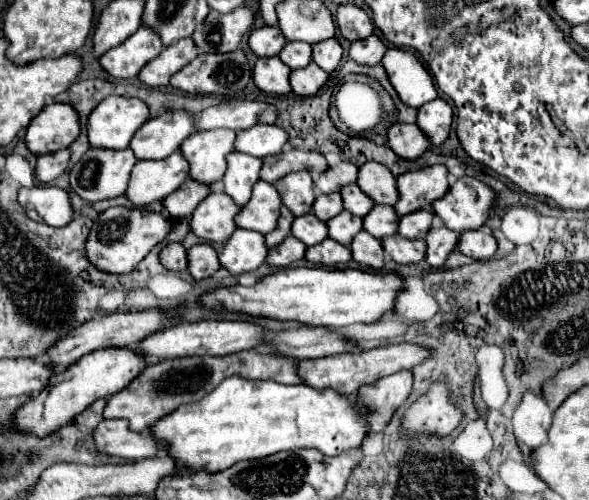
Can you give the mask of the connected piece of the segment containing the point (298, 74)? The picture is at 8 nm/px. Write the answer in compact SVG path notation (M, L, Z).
M309 63L303 69L295 69L289 75L291 91L299 97L315 95L323 87L325 81L327 81L327 73L321 67L315 67L315 63Z

